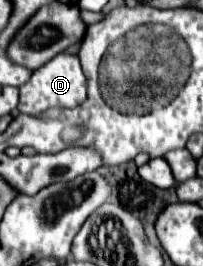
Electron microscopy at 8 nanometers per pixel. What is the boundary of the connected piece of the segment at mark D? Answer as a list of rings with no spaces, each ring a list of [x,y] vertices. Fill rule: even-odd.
[[[62,52],[62,54],[54,56],[42,68],[34,70],[32,80],[28,80],[28,84],[20,86],[18,110],[24,112],[24,114],[40,114],[50,106],[74,108],[74,106],[82,104],[82,100],[86,100],[86,96],[88,96],[88,82],[86,82],[86,76],[84,76],[82,68],[80,68],[78,56]]]

